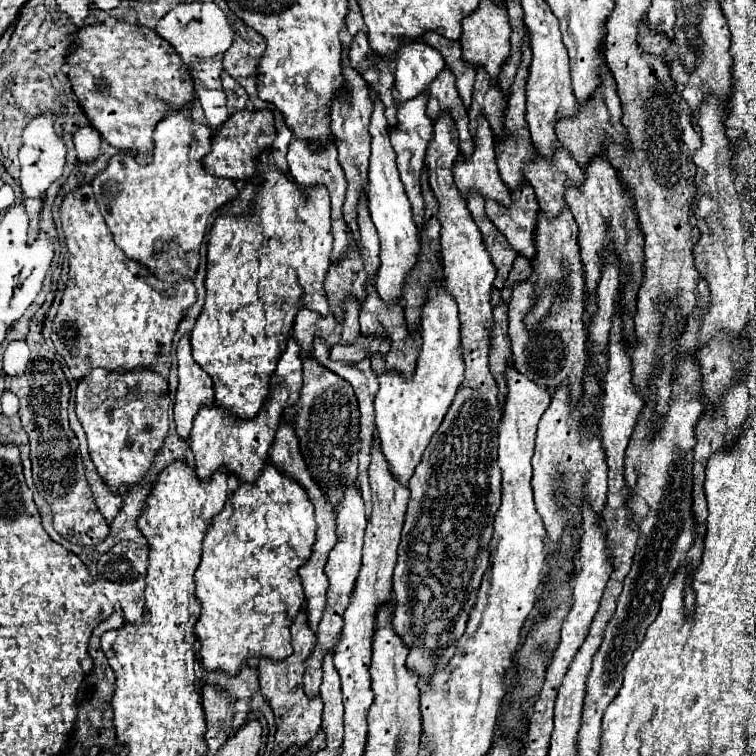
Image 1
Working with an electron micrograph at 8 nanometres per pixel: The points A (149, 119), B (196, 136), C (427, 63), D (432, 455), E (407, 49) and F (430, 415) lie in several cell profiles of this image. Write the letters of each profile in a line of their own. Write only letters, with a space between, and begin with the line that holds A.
A
B
C E
D
F

